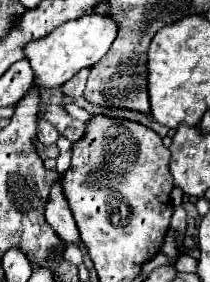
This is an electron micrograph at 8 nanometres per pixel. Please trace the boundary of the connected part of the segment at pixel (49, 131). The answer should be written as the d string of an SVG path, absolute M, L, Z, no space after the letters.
M40 120L40 122L38 122L38 132L36 132L36 136L38 136L38 140L40 140L42 144L56 144L56 140L60 138L58 130L56 130L50 122L46 122L46 120Z

